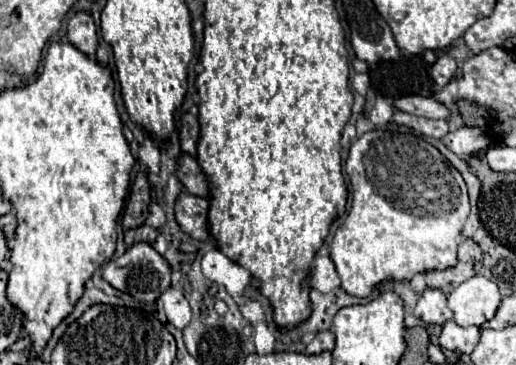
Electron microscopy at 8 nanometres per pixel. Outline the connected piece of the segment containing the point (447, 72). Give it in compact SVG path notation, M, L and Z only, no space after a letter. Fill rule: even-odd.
M440 55L438 59L436 59L436 63L430 67L430 75L432 75L432 79L434 79L434 83L438 85L438 87L444 87L452 77L454 77L454 73L456 73L456 61L452 59L452 57L448 57L448 55Z

